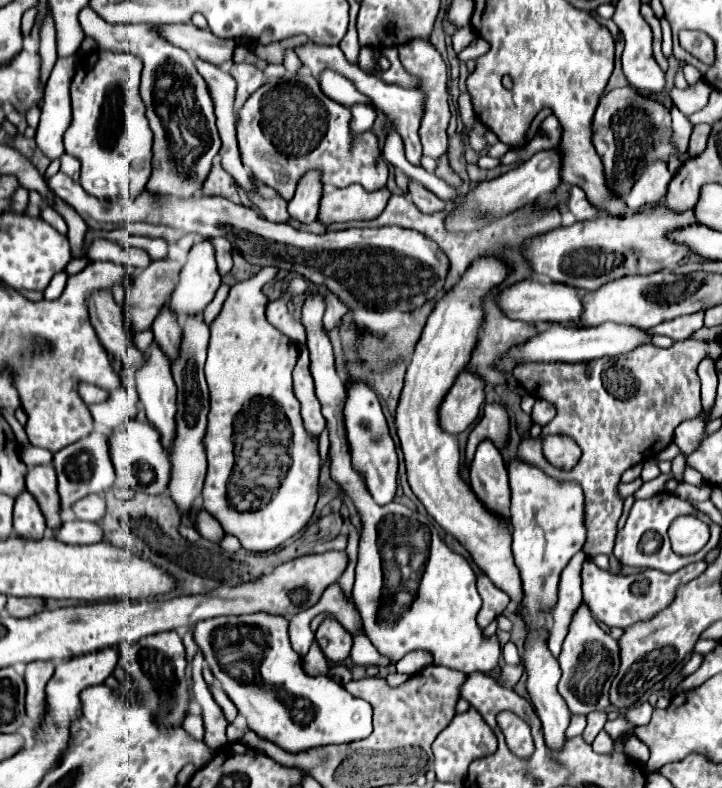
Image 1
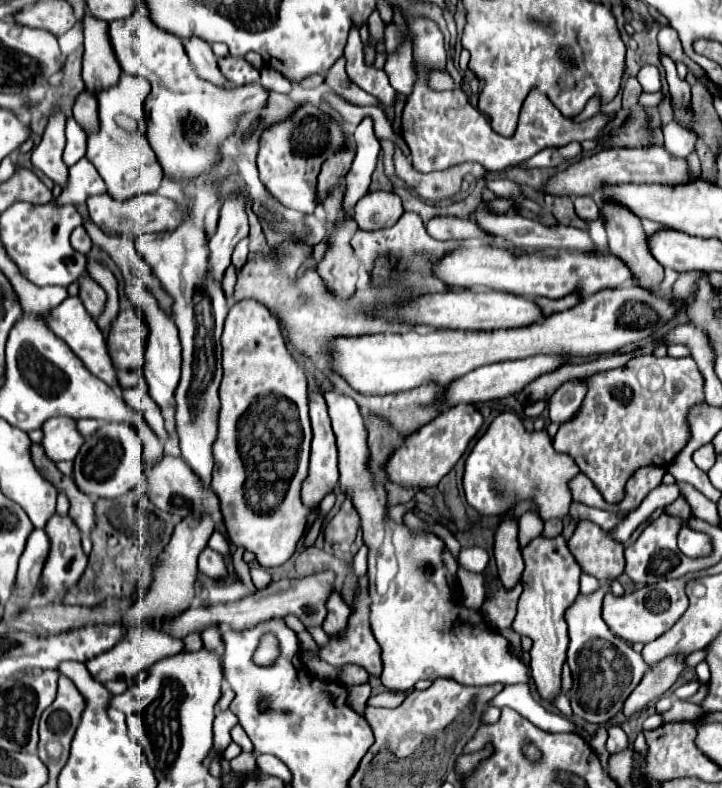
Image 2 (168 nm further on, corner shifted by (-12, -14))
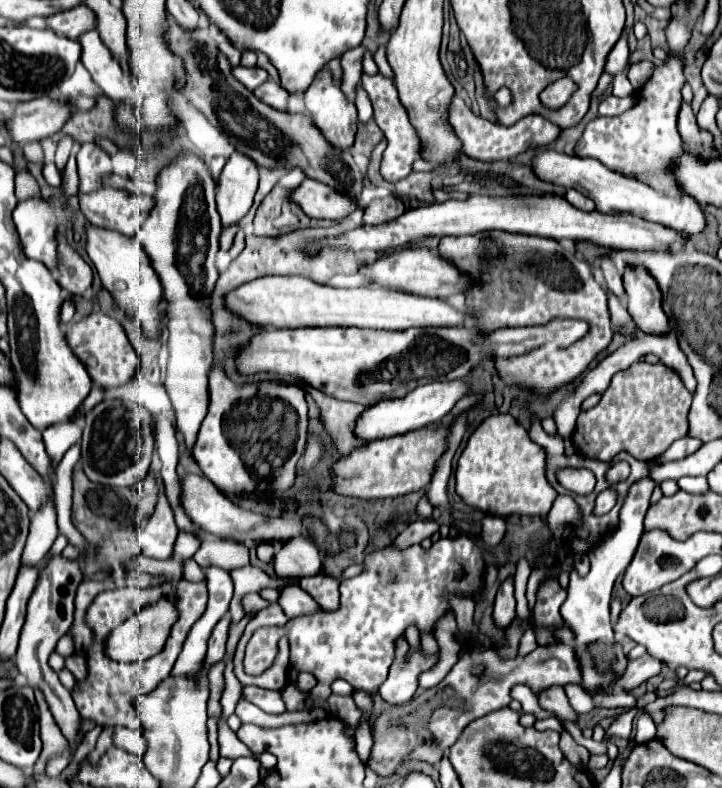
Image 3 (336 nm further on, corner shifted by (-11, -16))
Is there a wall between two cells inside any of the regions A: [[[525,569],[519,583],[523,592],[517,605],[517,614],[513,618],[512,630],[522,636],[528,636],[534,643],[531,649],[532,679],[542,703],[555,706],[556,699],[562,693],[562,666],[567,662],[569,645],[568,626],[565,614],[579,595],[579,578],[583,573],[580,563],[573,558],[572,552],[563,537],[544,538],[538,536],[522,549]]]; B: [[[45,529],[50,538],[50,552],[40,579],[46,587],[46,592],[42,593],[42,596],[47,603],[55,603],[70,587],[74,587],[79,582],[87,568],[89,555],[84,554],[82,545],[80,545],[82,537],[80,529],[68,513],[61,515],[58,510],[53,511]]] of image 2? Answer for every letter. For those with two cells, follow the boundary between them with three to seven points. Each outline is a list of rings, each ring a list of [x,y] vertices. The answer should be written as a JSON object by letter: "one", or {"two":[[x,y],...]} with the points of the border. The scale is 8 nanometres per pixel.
{"A":"one","B":"one"}

